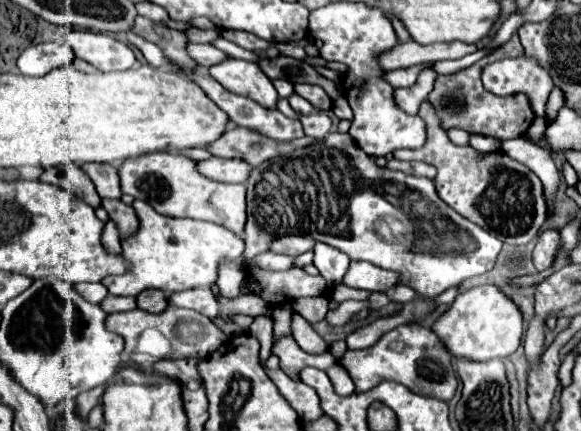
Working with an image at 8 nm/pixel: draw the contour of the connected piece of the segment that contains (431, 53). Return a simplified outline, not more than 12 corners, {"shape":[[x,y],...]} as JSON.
{"shape":[[403,42],[381,56],[385,70],[457,60],[475,44]]}

